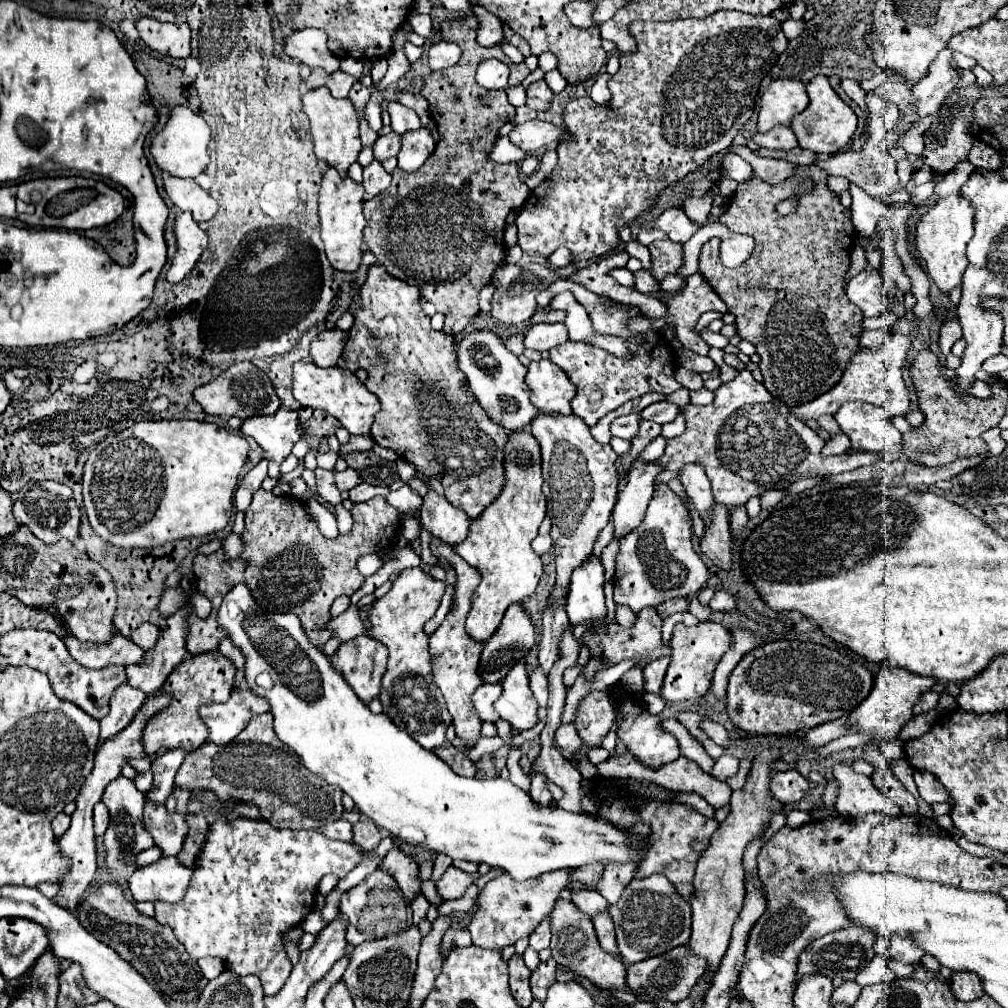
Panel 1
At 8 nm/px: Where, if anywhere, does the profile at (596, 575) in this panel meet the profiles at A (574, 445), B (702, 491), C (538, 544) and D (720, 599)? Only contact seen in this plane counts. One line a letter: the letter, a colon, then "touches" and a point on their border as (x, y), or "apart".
A: touches (573, 571)
B: apart
C: apart
D: apart

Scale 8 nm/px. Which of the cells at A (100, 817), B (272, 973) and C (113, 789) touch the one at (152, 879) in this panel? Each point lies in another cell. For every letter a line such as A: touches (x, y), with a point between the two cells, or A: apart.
A: apart
B: touches (183, 895)
C: touches (132, 872)

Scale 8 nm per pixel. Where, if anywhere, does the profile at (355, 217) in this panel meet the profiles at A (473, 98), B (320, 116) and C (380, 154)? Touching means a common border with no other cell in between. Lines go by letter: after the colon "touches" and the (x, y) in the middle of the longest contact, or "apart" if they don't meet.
A: touches (365, 225)
B: touches (337, 171)
C: apart

